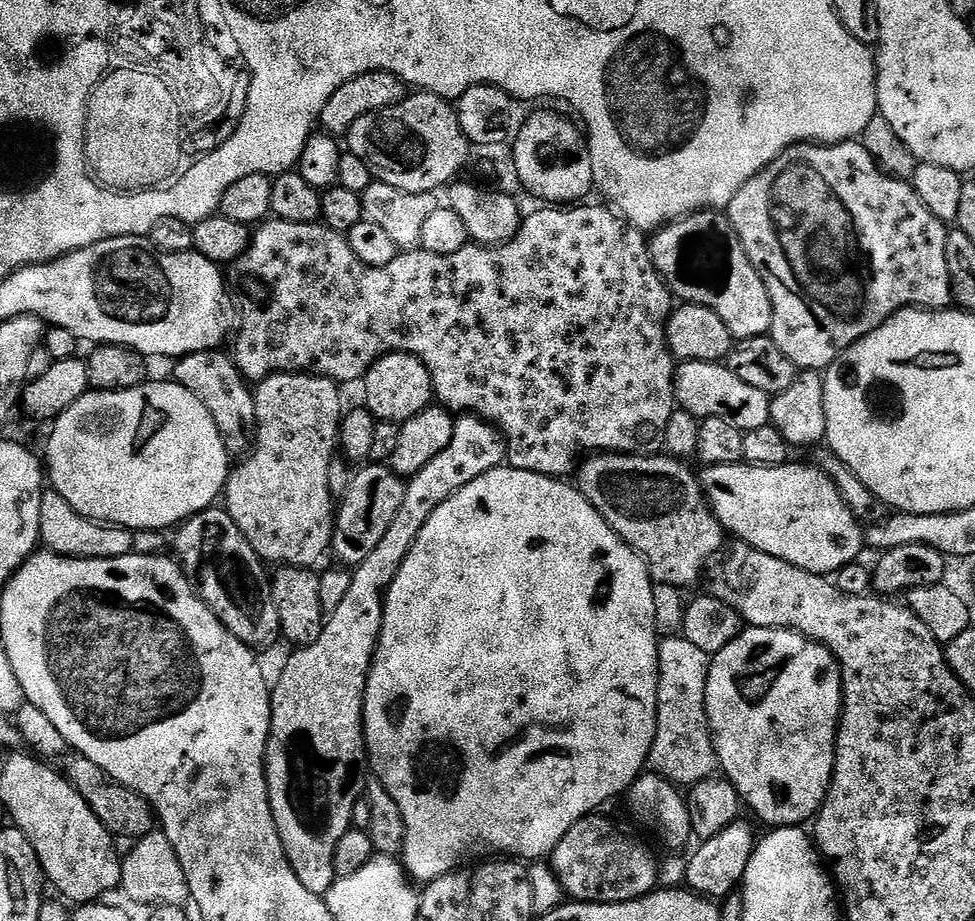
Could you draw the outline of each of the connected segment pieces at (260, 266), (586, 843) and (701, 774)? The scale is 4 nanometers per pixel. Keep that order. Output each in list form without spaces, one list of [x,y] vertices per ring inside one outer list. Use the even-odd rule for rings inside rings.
[[[540,206],[537,212],[532,212],[529,216],[527,213],[521,219],[514,238],[504,244],[481,246],[472,242],[468,247],[458,250],[458,254],[434,254],[423,250],[400,252],[394,262],[390,262],[390,266],[381,268],[366,266],[366,262],[362,262],[362,258],[358,258],[358,254],[350,250],[347,235],[325,228],[323,223],[299,224],[277,218],[269,219],[255,229],[248,249],[234,265],[236,284],[244,295],[242,319],[234,336],[236,366],[252,382],[265,380],[276,372],[306,372],[313,376],[325,376],[327,380],[347,386],[355,380],[356,383],[363,381],[365,374],[379,362],[381,356],[387,356],[390,352],[405,352],[418,357],[426,366],[432,379],[435,399],[449,412],[475,414],[500,429],[506,445],[506,464],[509,468],[568,478],[589,450],[607,450],[612,454],[626,456],[651,456],[659,453],[668,436],[672,415],[678,412],[675,385],[678,364],[672,358],[666,338],[666,326],[674,307],[674,297],[660,277],[660,271],[654,266],[652,250],[645,233],[632,227],[625,217],[617,214],[611,207],[580,207],[584,206]]]
[[[604,814],[583,816],[576,825],[558,842],[550,857],[550,867],[558,883],[563,888],[563,895],[582,904],[621,904],[637,900],[657,891],[656,879],[661,865],[658,858],[640,840],[632,836],[623,836],[616,832],[616,828],[607,820]]]
[[[680,634],[665,640],[663,637],[659,645],[658,718],[647,767],[674,785],[691,786],[709,779],[718,768],[716,748],[712,745],[712,732],[708,729],[708,715],[704,709],[710,656]]]

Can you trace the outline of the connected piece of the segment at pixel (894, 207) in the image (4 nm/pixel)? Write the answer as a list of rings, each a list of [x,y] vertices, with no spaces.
[[[846,140],[842,144],[793,144],[770,166],[766,166],[728,203],[726,215],[732,228],[738,234],[754,270],[762,278],[772,303],[772,341],[794,362],[800,370],[827,370],[850,346],[854,346],[866,334],[873,332],[879,324],[884,324],[895,312],[905,308],[921,310],[944,310],[953,303],[950,270],[946,262],[946,242],[949,229],[945,221],[939,220],[918,198],[916,189],[907,180],[895,180],[886,175],[874,162],[874,158],[864,148],[863,143]]]

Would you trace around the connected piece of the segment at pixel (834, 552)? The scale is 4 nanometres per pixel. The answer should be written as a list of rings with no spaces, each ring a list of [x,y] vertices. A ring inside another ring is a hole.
[[[789,462],[782,466],[774,466],[773,468],[763,468],[762,466],[754,466],[753,464],[723,464],[722,466],[707,465],[699,473],[698,479],[700,489],[704,492],[704,497],[708,499],[708,505],[712,508],[712,512],[718,518],[718,522],[724,527],[725,533],[736,535],[735,539],[741,544],[749,544],[751,548],[762,550],[766,554],[770,554],[774,558],[782,558],[782,562],[790,562],[794,566],[798,566],[807,572],[813,572],[819,576],[828,576],[834,574],[842,566],[847,564],[855,564],[861,559],[860,551],[866,548],[866,532],[862,527],[861,521],[848,509],[848,503],[838,494],[838,490],[834,486],[834,482],[830,477],[825,476],[819,467],[810,468],[806,464],[795,464]]]

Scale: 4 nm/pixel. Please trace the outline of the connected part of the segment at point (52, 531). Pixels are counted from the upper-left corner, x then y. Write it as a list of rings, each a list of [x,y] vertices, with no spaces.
[[[45,490],[42,494],[42,510],[40,511],[40,544],[49,552],[56,552],[59,556],[73,556],[83,560],[105,560],[106,558],[122,558],[133,555],[136,544],[133,529],[122,528],[119,524],[101,524],[98,520],[91,520],[78,514],[55,490]]]

